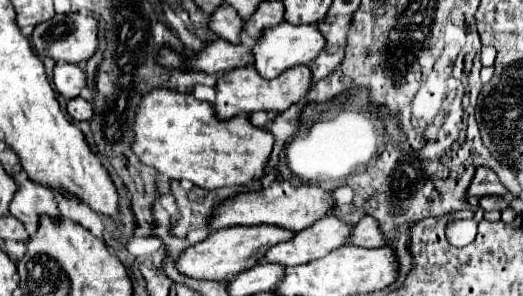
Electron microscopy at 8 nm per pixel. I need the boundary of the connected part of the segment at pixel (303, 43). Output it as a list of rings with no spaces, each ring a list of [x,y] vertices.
[[[281,21],[279,25],[273,25],[261,31],[259,39],[253,45],[253,59],[255,59],[253,67],[263,79],[273,79],[293,65],[309,65],[313,57],[321,53],[323,45],[325,45],[325,39],[321,37],[315,25],[289,25],[287,21]]]

